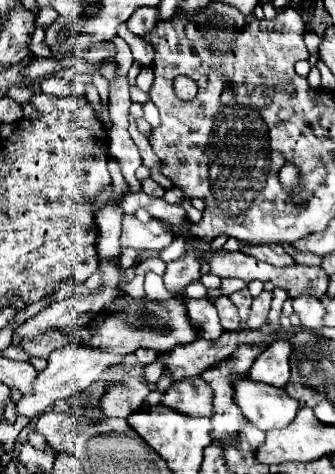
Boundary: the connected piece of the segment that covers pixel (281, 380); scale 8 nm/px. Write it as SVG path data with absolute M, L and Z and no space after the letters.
M280 340L280 344L272 344L252 364L250 380L284 388L290 380L288 358L290 358L290 342Z

